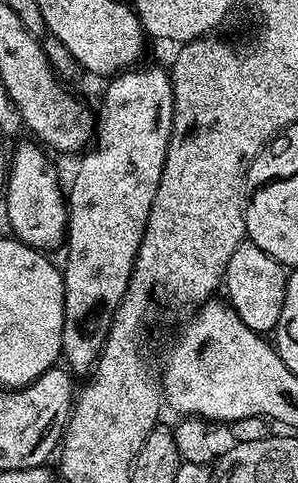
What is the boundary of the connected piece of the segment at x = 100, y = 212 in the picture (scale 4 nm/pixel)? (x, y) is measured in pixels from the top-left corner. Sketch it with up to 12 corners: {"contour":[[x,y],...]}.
{"contour":[[168,69],[106,81],[66,193],[63,350],[90,373],[173,126]]}

